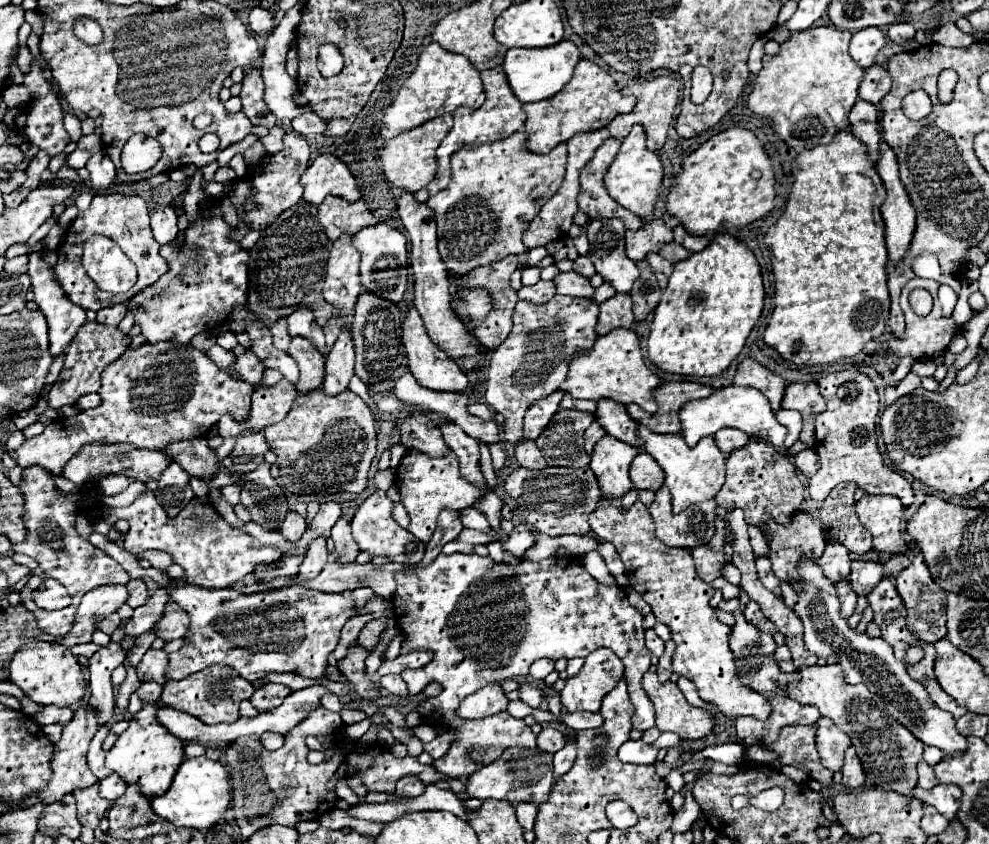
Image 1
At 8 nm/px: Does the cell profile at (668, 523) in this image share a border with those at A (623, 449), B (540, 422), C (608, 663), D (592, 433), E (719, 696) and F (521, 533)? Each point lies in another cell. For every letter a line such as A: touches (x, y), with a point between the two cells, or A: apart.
A: apart
B: apart
C: apart
D: apart
E: touches (660, 539)
F: apart

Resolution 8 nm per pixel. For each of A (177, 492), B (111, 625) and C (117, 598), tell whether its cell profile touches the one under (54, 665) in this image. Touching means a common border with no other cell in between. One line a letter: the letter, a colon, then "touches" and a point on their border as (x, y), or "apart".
A: apart
B: apart
C: touches (62, 644)

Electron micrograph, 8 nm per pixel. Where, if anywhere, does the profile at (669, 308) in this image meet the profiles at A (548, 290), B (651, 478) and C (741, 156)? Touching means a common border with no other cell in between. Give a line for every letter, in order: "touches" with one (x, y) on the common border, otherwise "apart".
A: apart
B: apart
C: touches (722, 232)

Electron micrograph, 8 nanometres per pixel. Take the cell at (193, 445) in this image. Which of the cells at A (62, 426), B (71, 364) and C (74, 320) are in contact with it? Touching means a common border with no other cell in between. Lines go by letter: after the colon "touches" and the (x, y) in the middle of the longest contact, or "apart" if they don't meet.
A: touches (183, 439)
B: apart
C: apart

